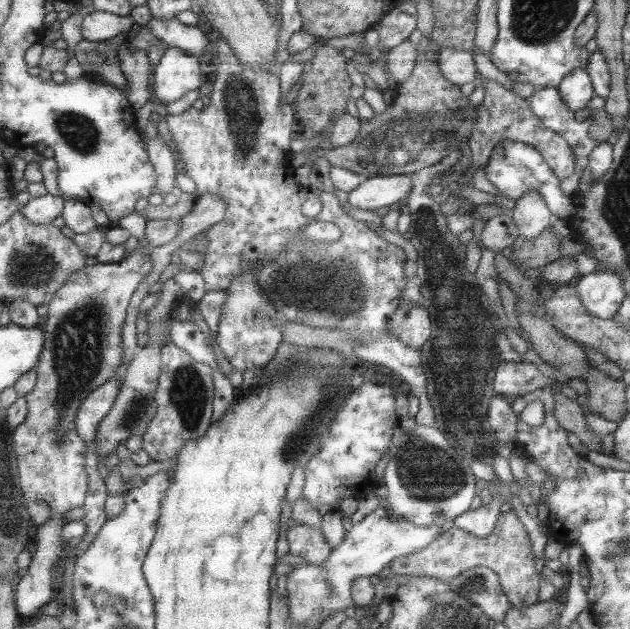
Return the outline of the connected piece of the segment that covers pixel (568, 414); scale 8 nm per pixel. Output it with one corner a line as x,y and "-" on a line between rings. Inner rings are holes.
553,390
553,416
557,421
559,428
563,428
568,433
577,436
581,444
587,448
587,451
597,451
614,457
612,452
605,453
601,448
601,438
594,438
591,432
587,431
585,413
580,405
563,396
559,390

